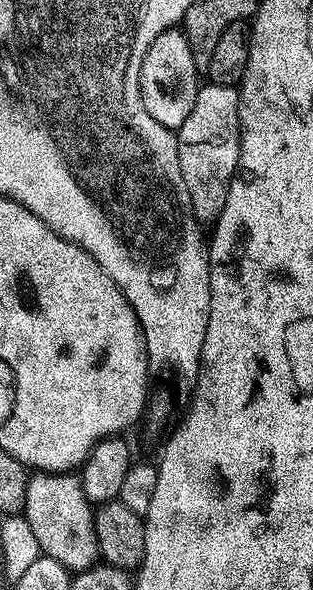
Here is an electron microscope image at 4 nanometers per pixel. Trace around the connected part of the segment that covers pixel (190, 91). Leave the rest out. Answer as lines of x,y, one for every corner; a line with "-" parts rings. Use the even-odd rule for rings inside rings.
181,28
165,29
156,35
140,63
140,95
148,115
152,115
156,123
177,131
184,119
188,119
188,111
192,111
192,103
196,103
199,88
200,74
196,63
192,63
192,50
188,48
188,39

